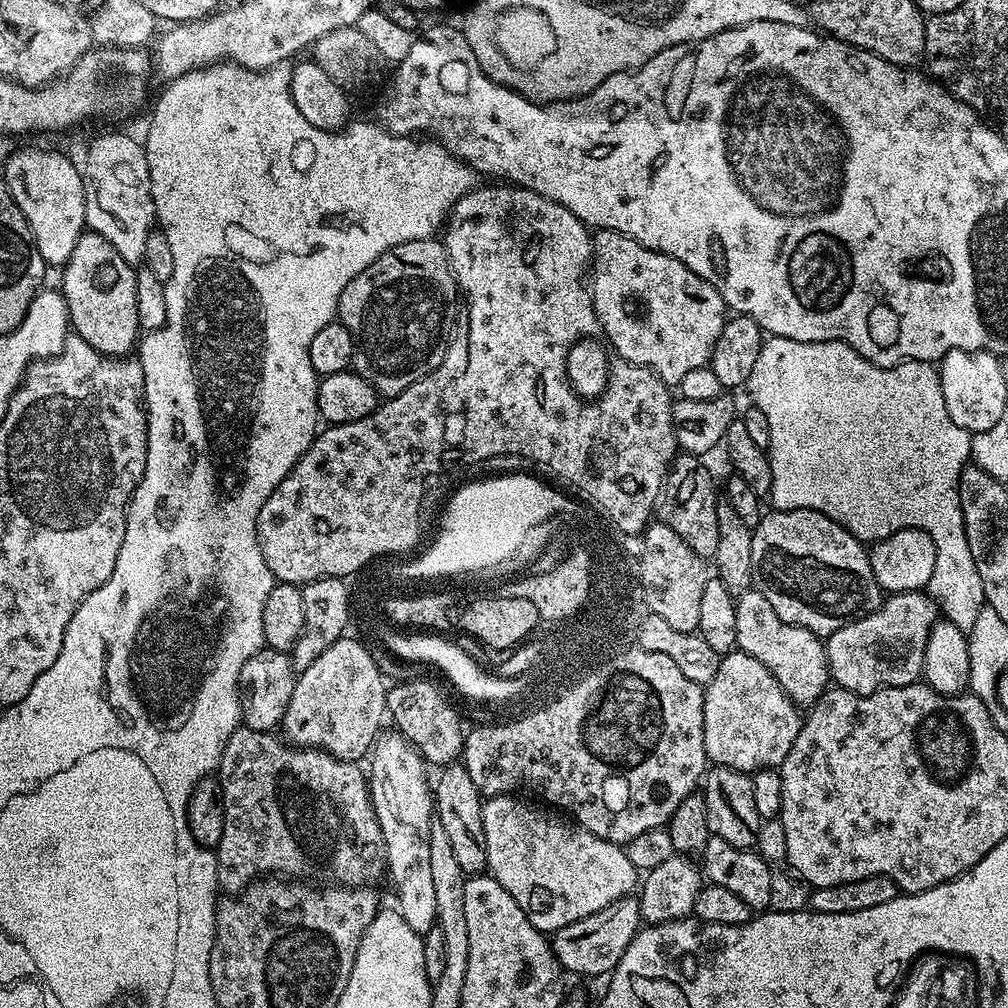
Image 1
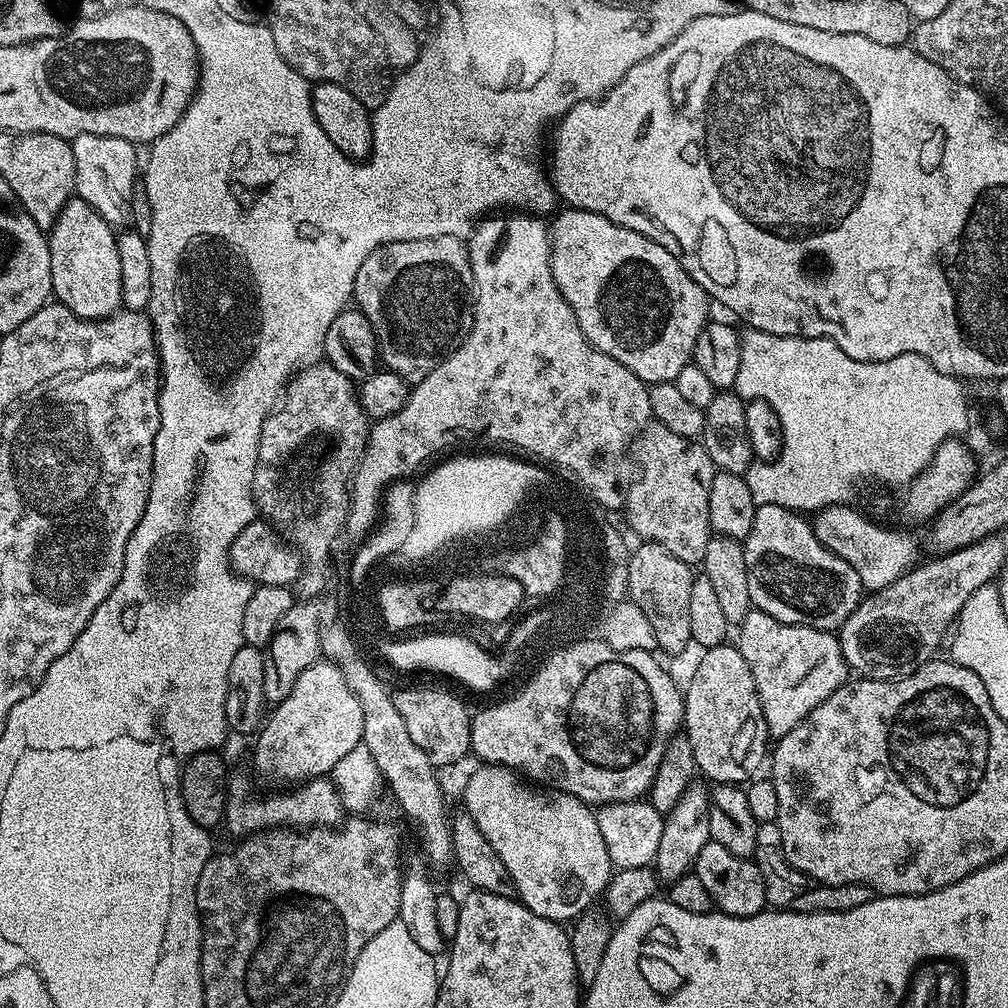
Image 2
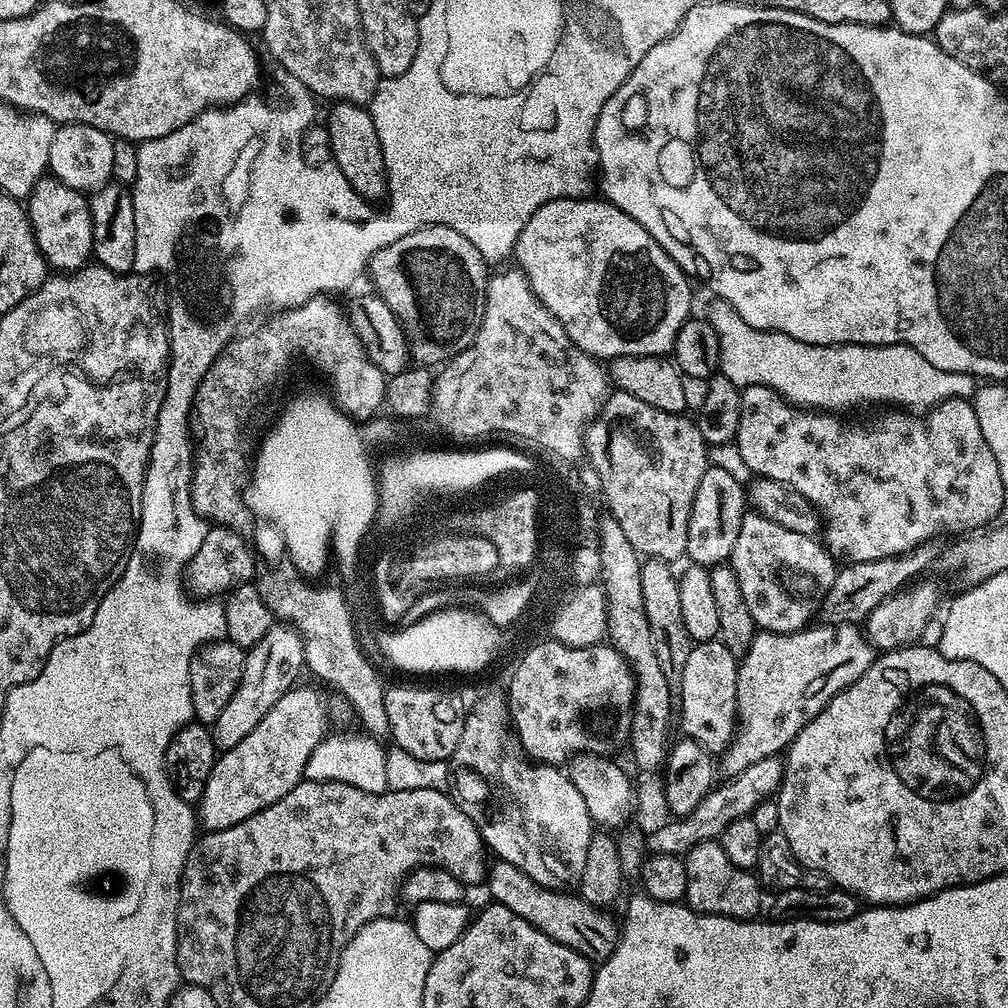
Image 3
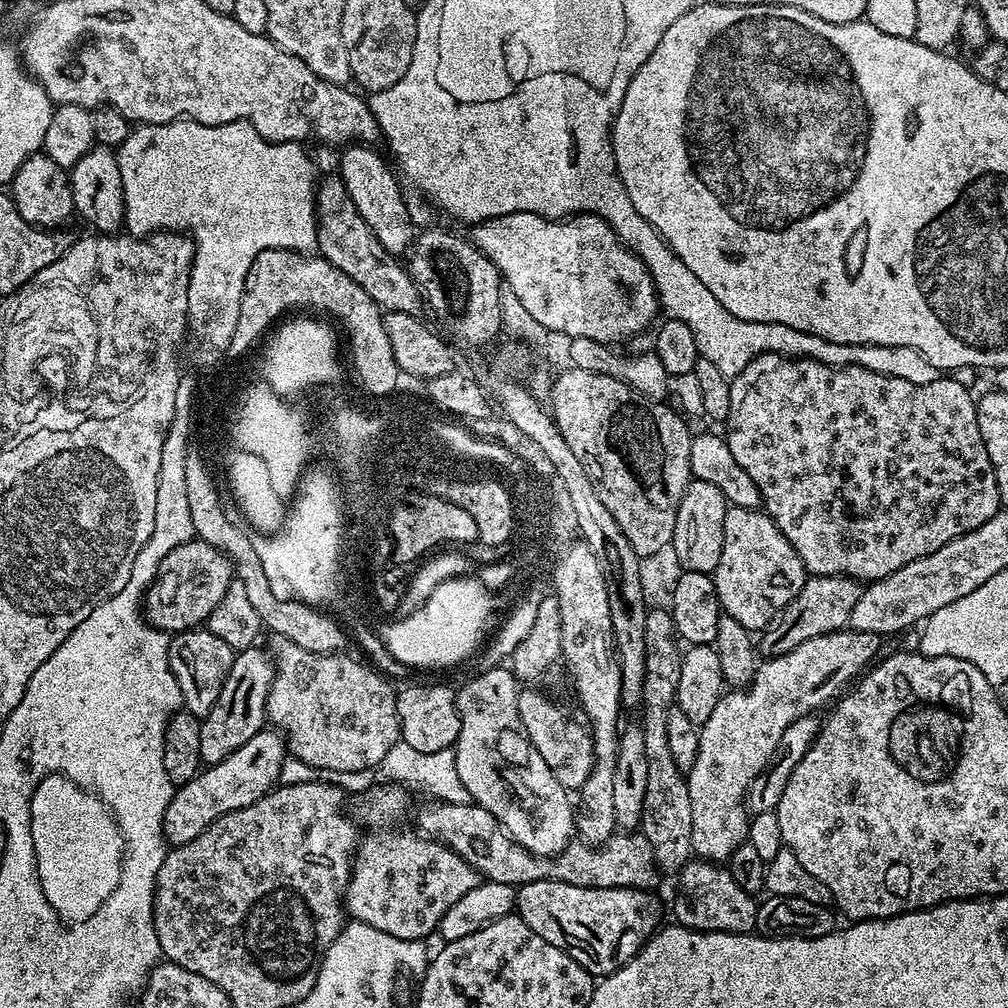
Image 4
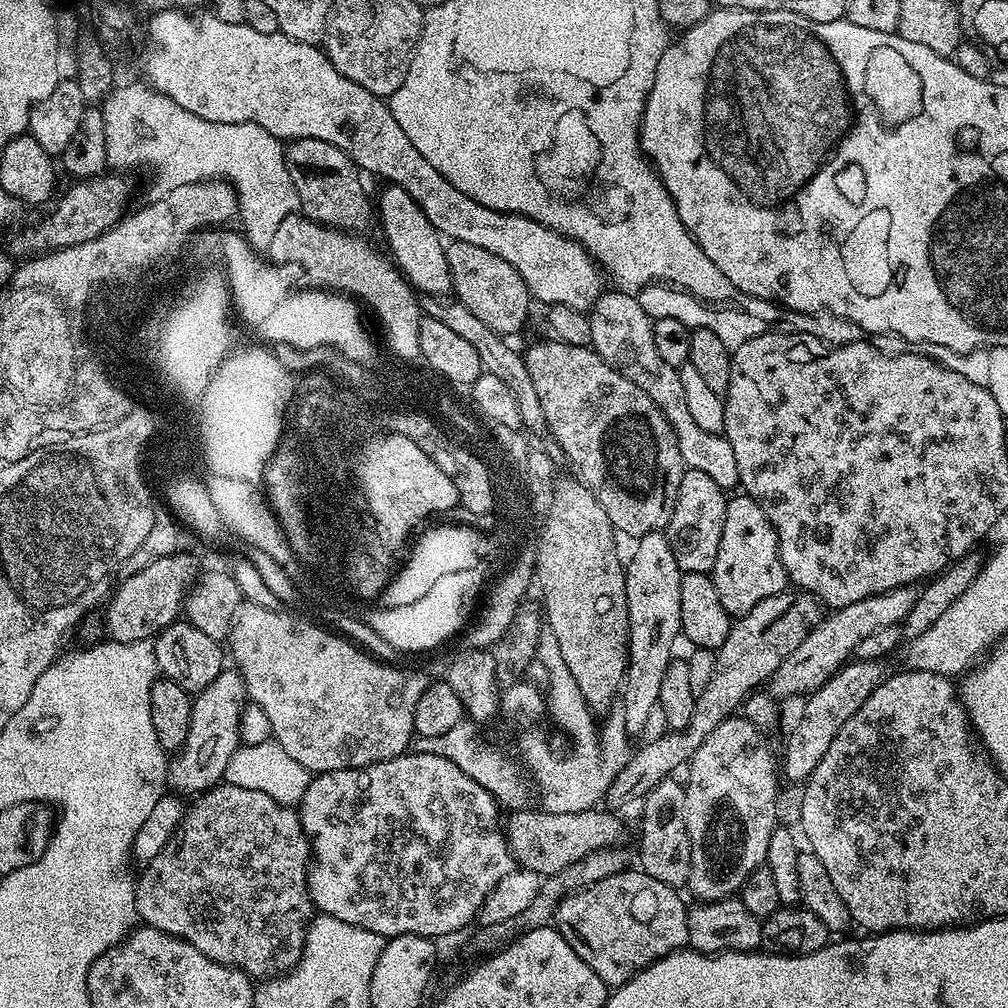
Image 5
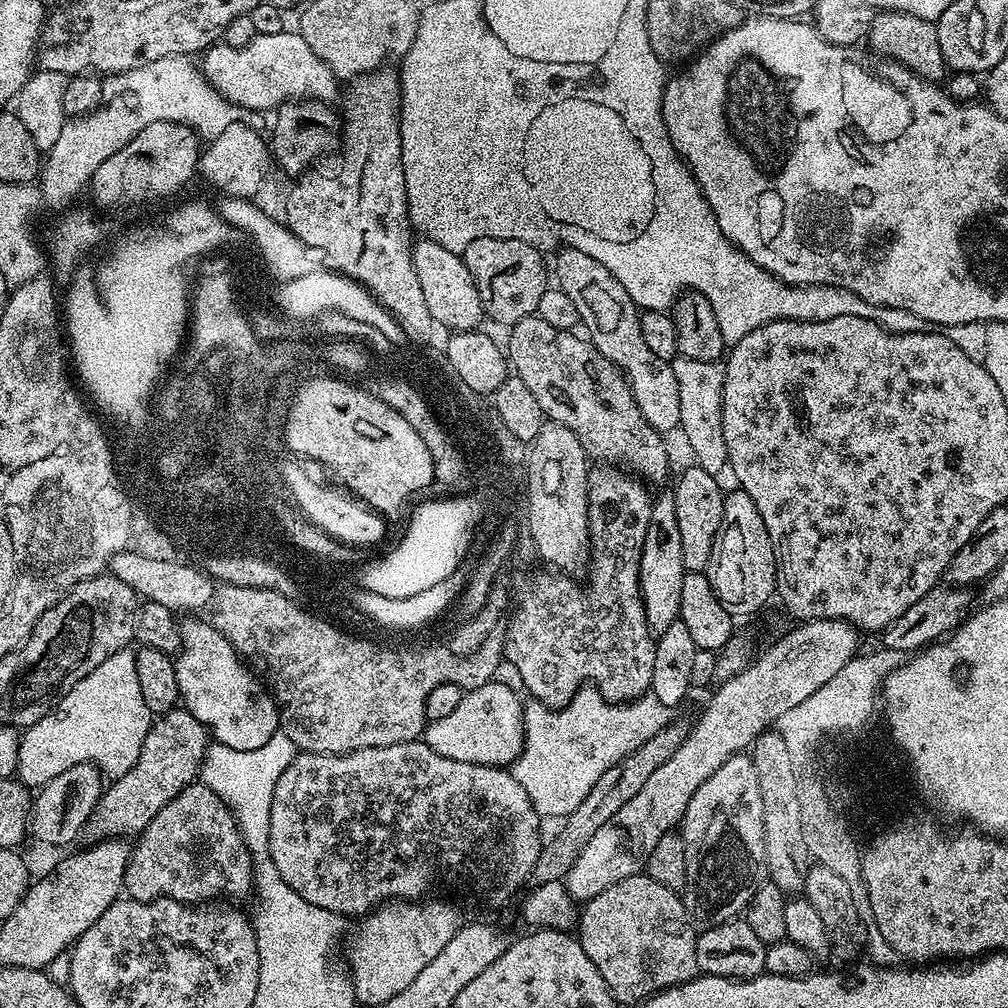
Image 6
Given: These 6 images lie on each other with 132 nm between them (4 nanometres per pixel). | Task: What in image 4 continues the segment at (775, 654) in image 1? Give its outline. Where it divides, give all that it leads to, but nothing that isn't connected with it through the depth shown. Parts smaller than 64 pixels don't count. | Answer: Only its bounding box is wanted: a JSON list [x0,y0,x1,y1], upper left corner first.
[686,630,881,862]

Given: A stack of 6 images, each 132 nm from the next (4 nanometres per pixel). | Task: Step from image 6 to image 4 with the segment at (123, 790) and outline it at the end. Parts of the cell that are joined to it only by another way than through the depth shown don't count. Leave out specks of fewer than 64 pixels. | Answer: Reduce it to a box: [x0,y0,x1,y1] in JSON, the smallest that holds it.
[200,646,275,765]

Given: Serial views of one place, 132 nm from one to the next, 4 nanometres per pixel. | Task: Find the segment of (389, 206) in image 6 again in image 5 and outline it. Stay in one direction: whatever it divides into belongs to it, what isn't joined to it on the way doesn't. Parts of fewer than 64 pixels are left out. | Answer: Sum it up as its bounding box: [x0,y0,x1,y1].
[266,221,421,361]

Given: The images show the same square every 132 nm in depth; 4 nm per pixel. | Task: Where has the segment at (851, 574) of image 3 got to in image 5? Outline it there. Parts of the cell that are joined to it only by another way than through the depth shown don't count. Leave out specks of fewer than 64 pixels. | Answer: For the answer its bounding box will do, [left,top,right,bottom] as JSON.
[605,590,824,808]

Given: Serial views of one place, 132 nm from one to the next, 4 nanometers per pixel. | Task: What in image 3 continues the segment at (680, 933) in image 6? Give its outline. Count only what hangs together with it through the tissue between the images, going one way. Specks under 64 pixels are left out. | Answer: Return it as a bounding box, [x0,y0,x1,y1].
[486,858,620,962]

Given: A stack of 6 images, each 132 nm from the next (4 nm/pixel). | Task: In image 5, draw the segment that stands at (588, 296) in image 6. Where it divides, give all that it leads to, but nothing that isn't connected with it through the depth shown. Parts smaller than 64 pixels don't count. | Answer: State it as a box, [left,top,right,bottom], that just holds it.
[588,290,740,489]

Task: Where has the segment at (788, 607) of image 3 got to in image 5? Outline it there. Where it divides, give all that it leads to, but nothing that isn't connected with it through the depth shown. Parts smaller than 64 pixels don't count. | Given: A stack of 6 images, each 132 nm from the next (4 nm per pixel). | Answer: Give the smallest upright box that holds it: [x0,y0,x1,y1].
[711,494,789,614]

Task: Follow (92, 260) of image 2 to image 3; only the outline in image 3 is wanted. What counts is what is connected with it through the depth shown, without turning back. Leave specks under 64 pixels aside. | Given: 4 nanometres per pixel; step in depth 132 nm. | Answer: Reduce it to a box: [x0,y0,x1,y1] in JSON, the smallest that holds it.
[26,174,94,274]

